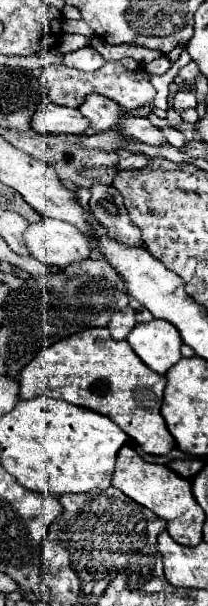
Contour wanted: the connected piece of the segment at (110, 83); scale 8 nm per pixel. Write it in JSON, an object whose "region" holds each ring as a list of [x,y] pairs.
{"region":[[[130,57],[120,59],[120,61],[108,61],[102,69],[98,69],[94,73],[70,69],[66,65],[48,65],[42,69],[40,83],[42,83],[44,99],[50,103],[56,103],[56,105],[64,105],[64,107],[80,107],[88,95],[98,93],[108,99],[114,99],[126,111],[134,111],[142,105],[148,105],[156,95],[156,89],[152,87],[150,77],[144,71],[144,67]]]}

